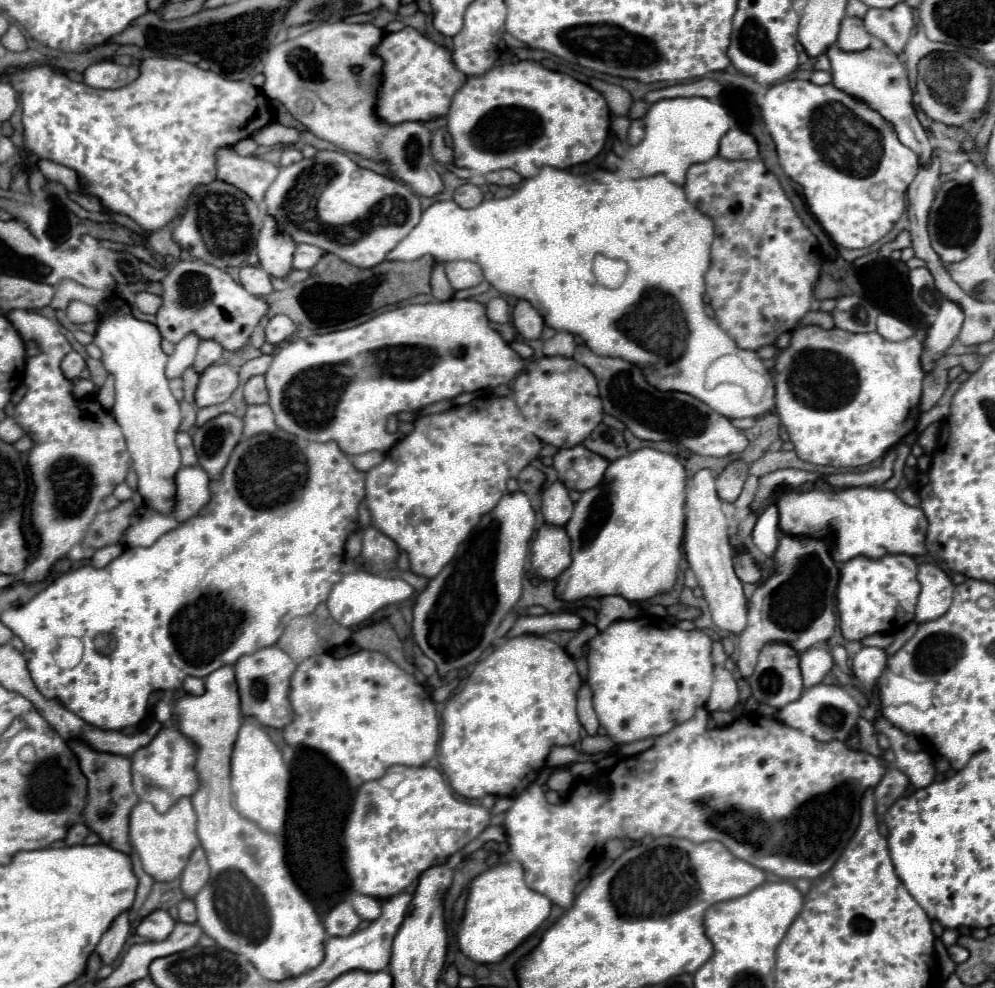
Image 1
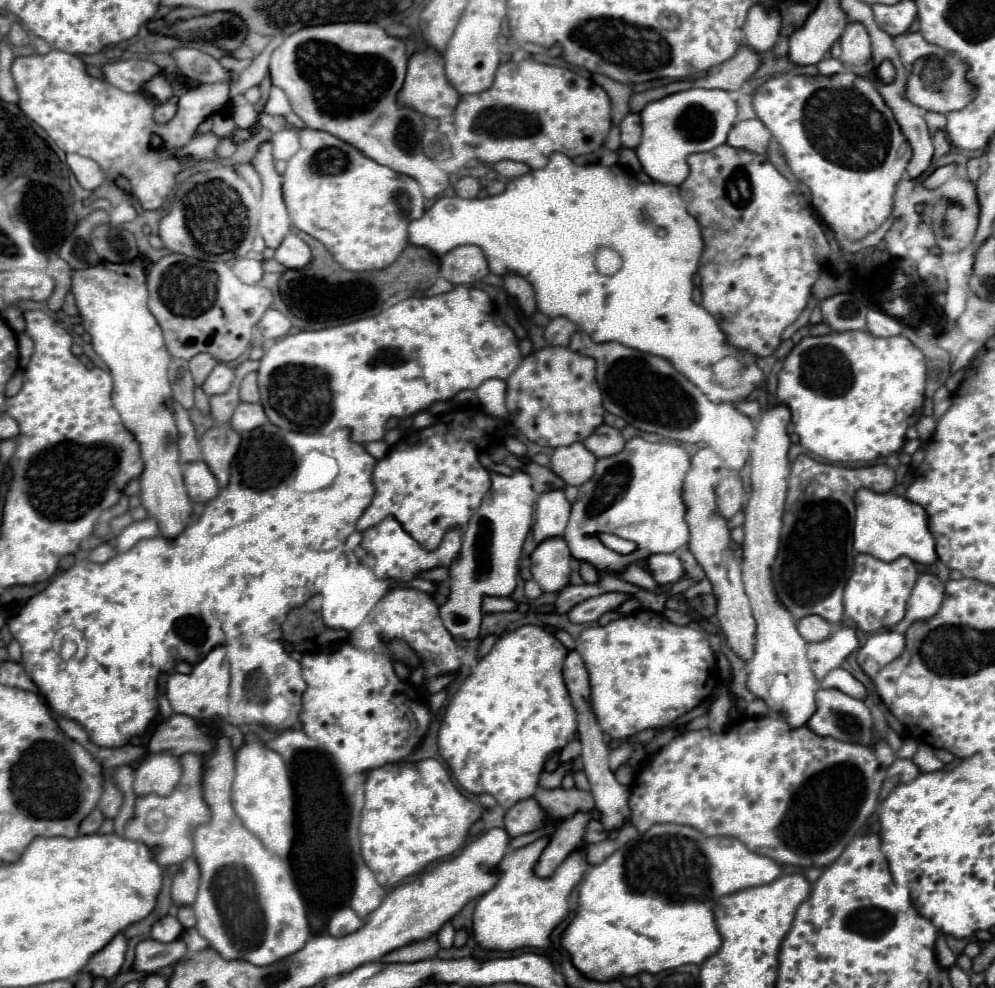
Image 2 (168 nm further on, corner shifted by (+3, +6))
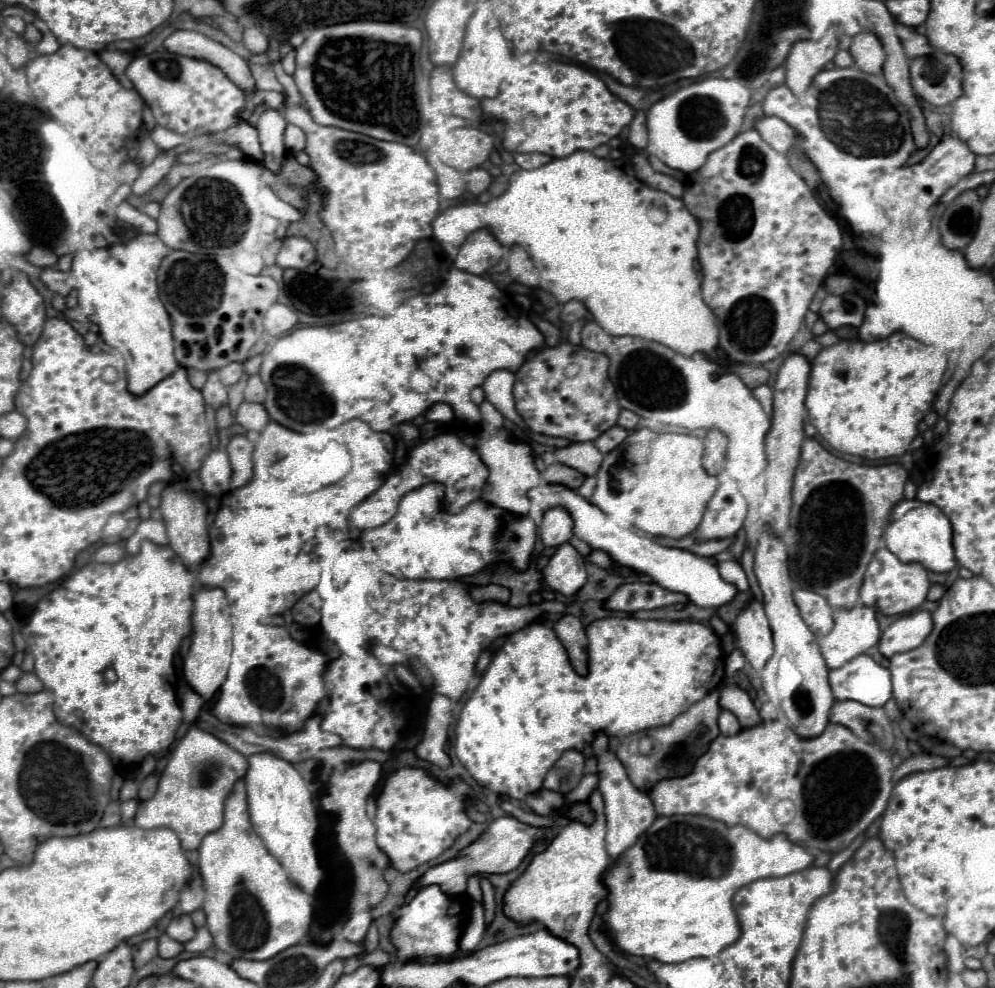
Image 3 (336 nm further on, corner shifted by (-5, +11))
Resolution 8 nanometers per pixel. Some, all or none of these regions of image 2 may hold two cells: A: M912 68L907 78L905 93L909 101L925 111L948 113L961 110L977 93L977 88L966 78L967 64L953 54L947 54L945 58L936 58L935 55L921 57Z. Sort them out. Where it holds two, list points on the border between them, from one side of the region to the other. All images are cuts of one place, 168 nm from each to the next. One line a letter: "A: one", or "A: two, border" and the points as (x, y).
A: one

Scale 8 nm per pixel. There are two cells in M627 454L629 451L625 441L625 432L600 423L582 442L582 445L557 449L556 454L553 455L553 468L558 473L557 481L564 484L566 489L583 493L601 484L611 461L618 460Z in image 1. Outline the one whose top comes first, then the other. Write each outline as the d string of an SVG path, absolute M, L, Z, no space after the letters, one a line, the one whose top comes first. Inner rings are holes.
M600 423L590 436L582 442L588 451L595 452L604 459L610 461L618 460L621 456L627 456L627 442L625 441L625 432Z
M584 445L560 448L553 455L553 468L558 473L557 481L569 491L580 493L601 484L610 463L604 456L588 451Z

